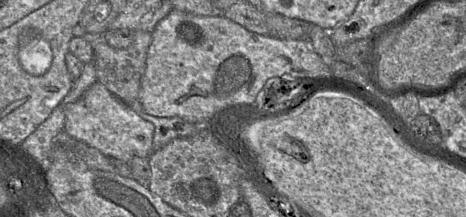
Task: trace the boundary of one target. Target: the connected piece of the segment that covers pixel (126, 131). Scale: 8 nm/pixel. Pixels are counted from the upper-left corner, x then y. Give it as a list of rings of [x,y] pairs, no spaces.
[[[100,82],[94,83],[76,102],[65,105],[64,131],[72,138],[99,150],[102,154],[123,162],[133,157],[148,158],[153,152],[154,125],[142,119],[128,105],[114,96]]]

